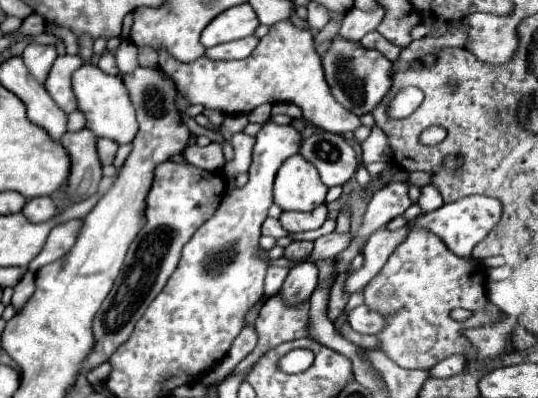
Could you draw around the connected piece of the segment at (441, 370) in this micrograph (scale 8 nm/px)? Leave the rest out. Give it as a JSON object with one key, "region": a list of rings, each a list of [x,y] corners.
{"region":[[[450,356],[450,358],[444,358],[442,362],[438,362],[438,366],[434,366],[430,370],[430,376],[434,378],[450,378],[454,376],[458,370],[464,368],[464,358],[462,356]]]}

